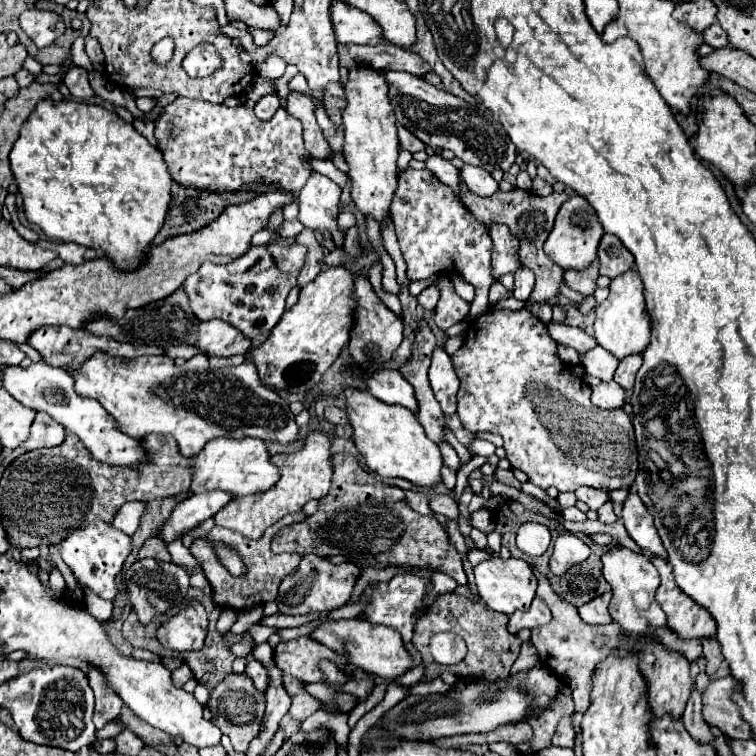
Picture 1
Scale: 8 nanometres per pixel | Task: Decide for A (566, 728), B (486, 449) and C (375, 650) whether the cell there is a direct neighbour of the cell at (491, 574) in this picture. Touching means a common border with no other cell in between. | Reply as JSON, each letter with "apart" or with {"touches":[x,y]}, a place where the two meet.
{"A":"apart","B":"apart","C":"apart"}

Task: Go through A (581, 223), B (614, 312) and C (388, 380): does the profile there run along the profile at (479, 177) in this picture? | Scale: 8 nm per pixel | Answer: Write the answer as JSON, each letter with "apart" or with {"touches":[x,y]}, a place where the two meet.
{"A":"apart","B":"apart","C":"apart"}

